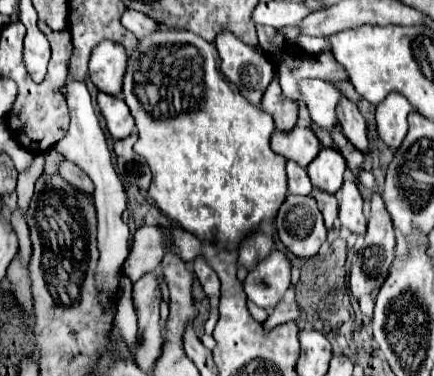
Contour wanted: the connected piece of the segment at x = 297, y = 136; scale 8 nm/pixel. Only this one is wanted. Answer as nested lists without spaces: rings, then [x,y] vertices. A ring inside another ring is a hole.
[[[294,127],[284,133],[274,133],[270,147],[274,153],[306,167],[320,151],[320,141],[308,127]]]

